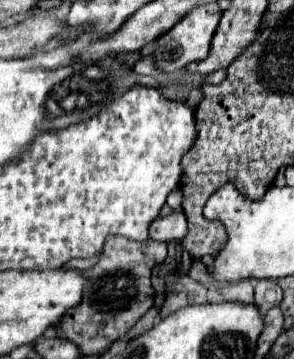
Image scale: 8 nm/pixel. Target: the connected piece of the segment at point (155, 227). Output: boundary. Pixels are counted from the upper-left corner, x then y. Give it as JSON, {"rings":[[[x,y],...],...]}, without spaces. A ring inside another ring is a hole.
{"rings":[[[172,211],[166,217],[154,219],[148,227],[148,235],[154,241],[164,241],[164,243],[180,241],[186,235],[186,231],[188,231],[186,217],[184,217],[184,213],[178,213],[178,211]]]}

